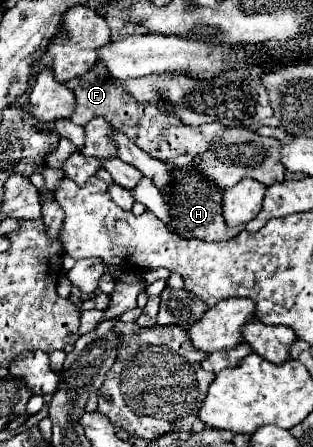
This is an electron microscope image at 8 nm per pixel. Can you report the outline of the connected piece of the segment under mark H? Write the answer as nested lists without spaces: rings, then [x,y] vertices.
[[[184,167],[184,169],[172,169],[172,189],[164,195],[164,201],[170,209],[172,221],[166,225],[172,233],[184,237],[184,239],[202,239],[202,241],[224,241],[234,235],[238,235],[244,225],[228,227],[228,223],[222,217],[222,189],[214,187],[196,167]]]

